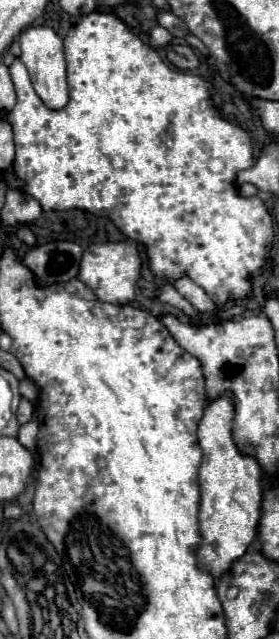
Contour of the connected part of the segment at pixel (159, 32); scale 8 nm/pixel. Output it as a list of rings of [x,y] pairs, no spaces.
[[[156,26],[156,28],[150,32],[150,46],[154,46],[154,48],[164,48],[164,46],[170,44],[170,40],[172,40],[170,32],[164,30],[162,26]]]

